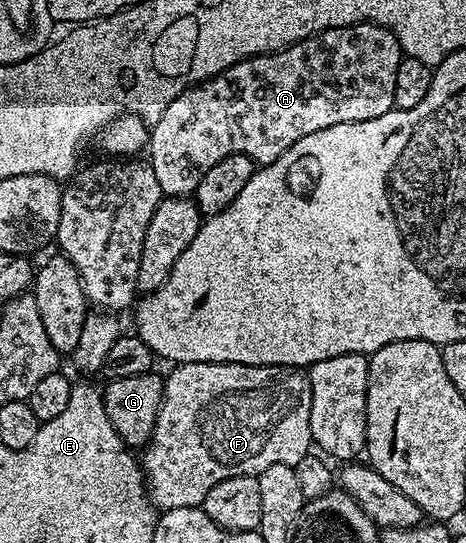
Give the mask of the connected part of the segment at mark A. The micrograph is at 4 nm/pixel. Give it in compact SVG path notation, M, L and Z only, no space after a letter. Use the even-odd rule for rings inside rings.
M359 22L356 26L323 30L311 38L295 42L284 50L277 50L273 54L259 54L256 58L246 58L225 68L225 72L205 79L197 86L187 87L175 97L173 104L169 104L169 108L165 108L161 120L153 123L149 130L149 154L151 150L149 161L153 172L157 175L157 184L161 184L164 195L191 196L194 195L197 184L201 184L201 176L205 176L205 172L209 172L209 168L213 168L213 164L217 164L217 160L225 160L225 156L244 154L259 166L268 166L273 160L281 157L293 144L297 144L297 140L301 140L305 136L313 136L313 132L321 132L321 128L333 128L333 124L349 124L385 116L385 112L395 109L393 88L397 84L397 68L404 57L403 51L399 49L399 41L396 40L395 33L386 30L383 26L378 26L376 22Z

